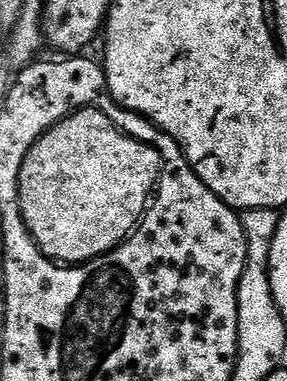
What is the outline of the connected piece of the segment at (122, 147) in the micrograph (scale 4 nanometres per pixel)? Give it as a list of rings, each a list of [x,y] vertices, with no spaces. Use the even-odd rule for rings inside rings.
[[[75,111],[32,145],[20,169],[18,204],[30,236],[47,259],[59,265],[91,263],[115,251],[134,234],[152,202],[162,169],[162,158],[154,147],[125,135],[103,111]]]

